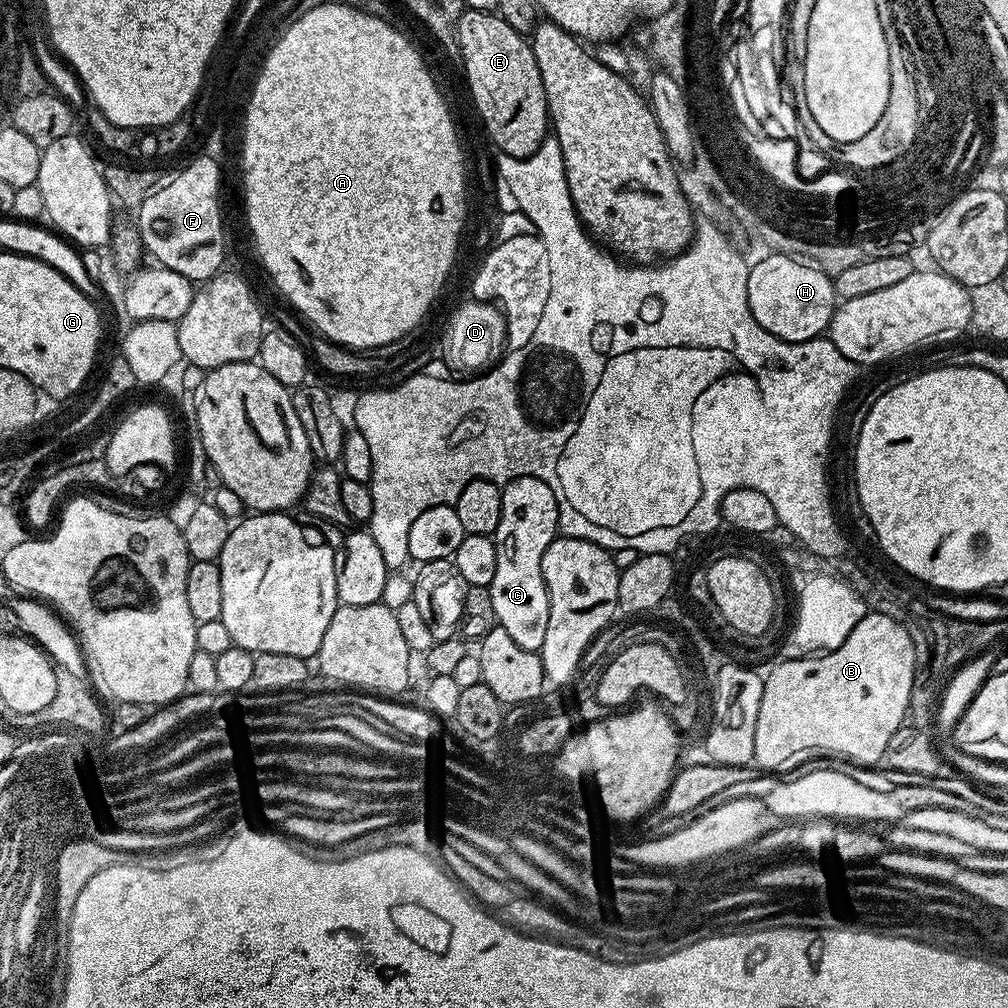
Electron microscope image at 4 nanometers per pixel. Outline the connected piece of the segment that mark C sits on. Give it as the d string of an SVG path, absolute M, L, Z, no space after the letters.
M517 476L507 481L503 485L500 497L502 498L502 518L498 518L498 526L494 533L496 549L498 550L498 570L494 570L494 582L490 585L492 601L494 602L494 614L496 615L497 625L504 628L506 634L510 634L510 638L514 638L514 642L518 642L518 646L522 646L522 650L539 653L542 638L546 638L546 622L548 621L548 591L546 590L546 582L542 578L542 554L546 554L546 546L550 546L550 542L556 539L558 535L560 527L558 502L554 498L554 490L550 490L550 486L546 486L546 482L542 482L542 478L534 478L533 476Z

